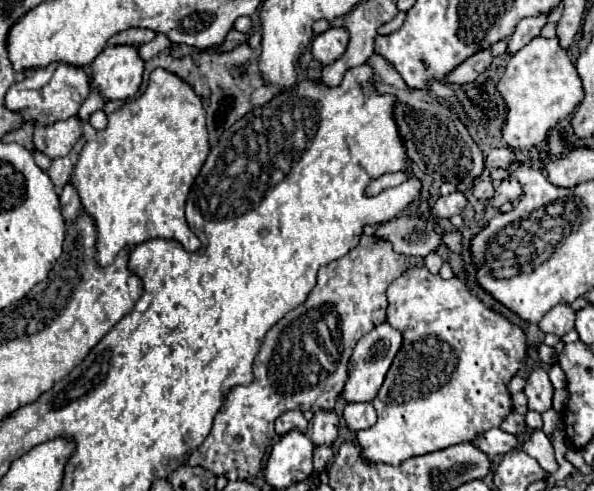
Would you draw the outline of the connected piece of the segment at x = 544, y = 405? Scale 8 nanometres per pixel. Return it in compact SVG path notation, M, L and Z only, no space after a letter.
M534 368L530 372L524 392L528 396L528 410L544 412L552 406L552 382L544 368Z

